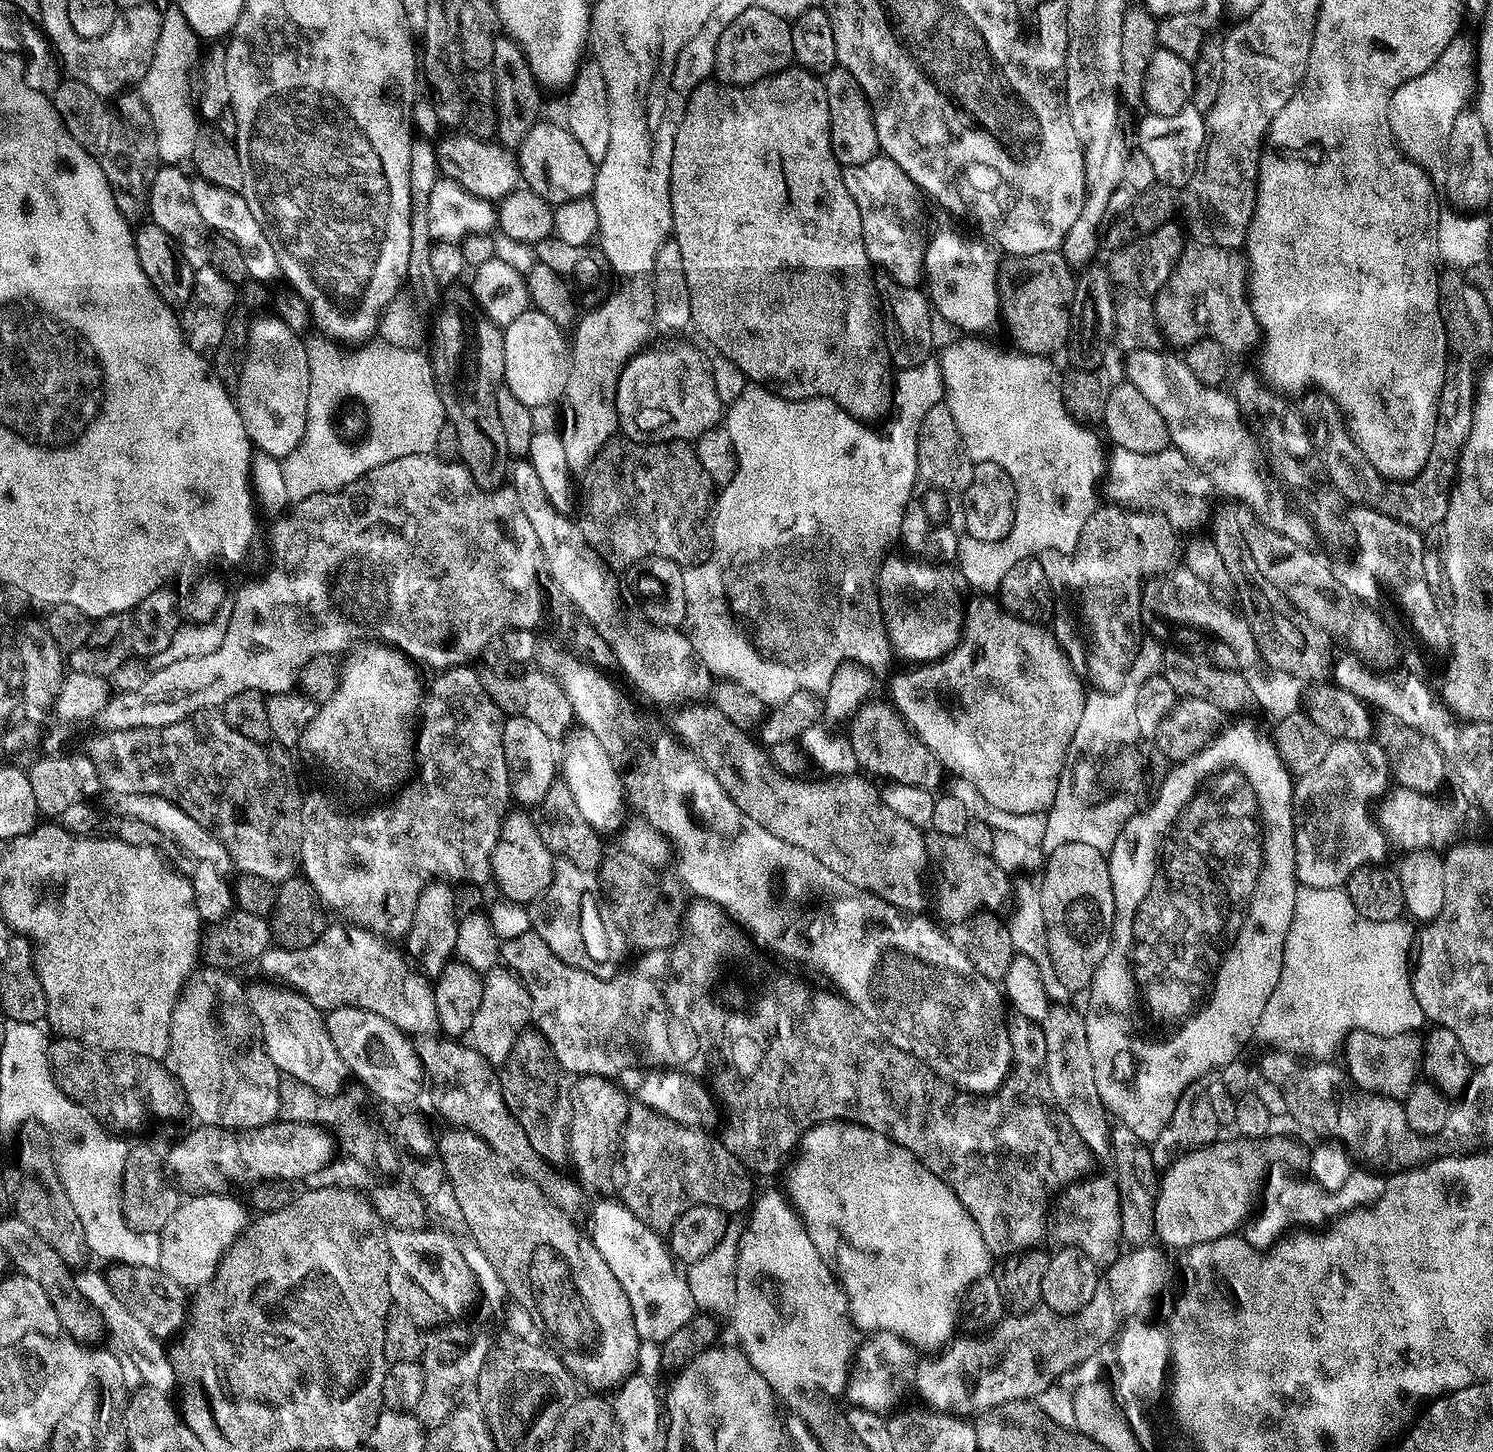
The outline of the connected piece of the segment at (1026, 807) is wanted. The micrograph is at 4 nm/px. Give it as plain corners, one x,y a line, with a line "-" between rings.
969,599
964,610
964,634
960,637
960,643
957,644
955,651
942,661
917,669
916,674
894,677
892,680
892,697
890,697
891,703
896,711
903,716
908,727
916,733
916,737
940,759
943,768
953,777
973,785
991,805
998,806
999,809
1006,810
1007,813
1011,814
1047,813
1054,802
1054,794
1058,794
1058,782
1066,762
1066,750
1072,744
1074,730
1078,730
1078,721
1082,718
1082,710
1086,707
1085,681
1082,676
1082,681
1080,681
1080,676
1076,673
1079,671
1068,661
1068,655
1060,649
1060,643
1047,627
1016,619
1016,617
1004,611
995,599
972,599
976,600
971,601

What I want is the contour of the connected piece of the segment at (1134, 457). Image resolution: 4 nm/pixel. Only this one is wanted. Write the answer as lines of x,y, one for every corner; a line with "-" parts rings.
1169,446
1154,454
1134,454
1134,450
1118,447
1111,451
1106,480
1108,476
1113,505
1138,512
1155,512
1165,516
1177,530
1196,528
1203,522
1208,510
1208,492
1213,491
1213,486
1176,448

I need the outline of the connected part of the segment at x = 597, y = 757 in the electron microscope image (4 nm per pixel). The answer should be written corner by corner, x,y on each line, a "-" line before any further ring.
569,727
563,742
564,752
562,748
558,768
566,786
570,786
570,795
574,798
572,804
578,806
582,818
586,818
586,822
590,822
592,828
603,830
611,822
612,815
619,810
620,803
625,803
626,800
621,773
616,773
617,761
612,760
610,754
606,754
606,750
602,750
596,735
590,734
590,730
585,728

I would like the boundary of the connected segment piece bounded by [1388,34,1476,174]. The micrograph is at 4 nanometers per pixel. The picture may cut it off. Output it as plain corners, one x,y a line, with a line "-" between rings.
1455,36
1426,74
1410,78
1410,82
1398,86
1390,98
1388,117
1396,147
1428,174
1439,173
1445,167
1454,118
1458,118
1463,108
1469,107
1468,99
1476,88
1476,48
1466,36

